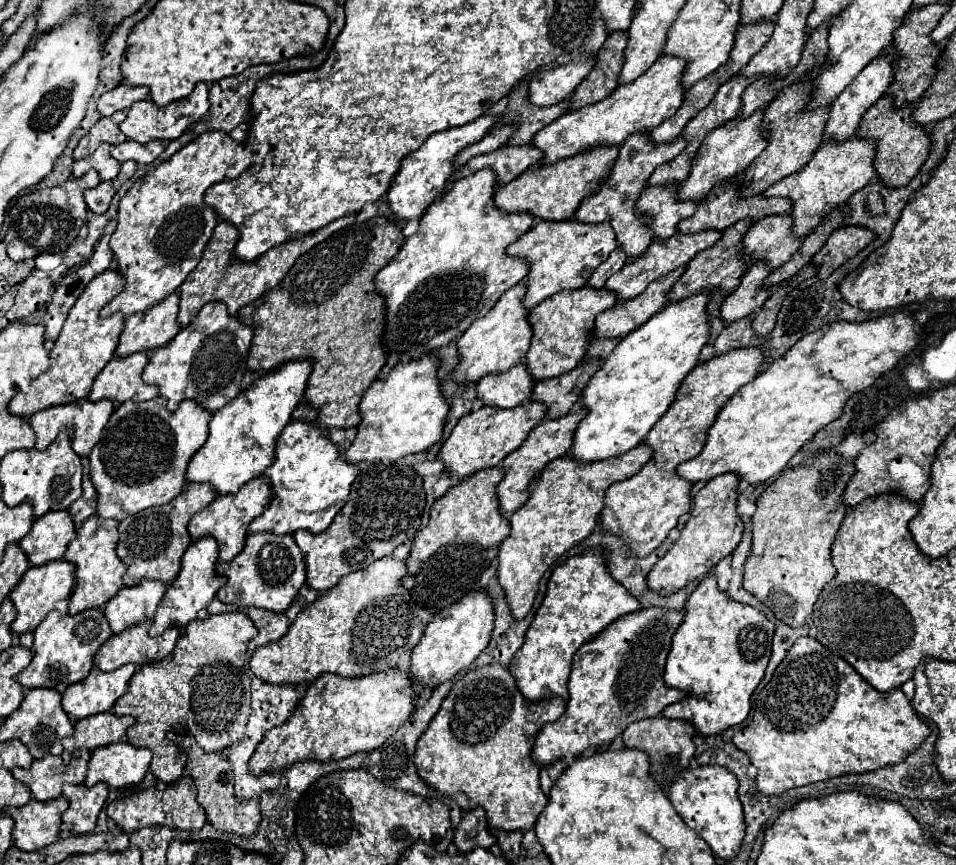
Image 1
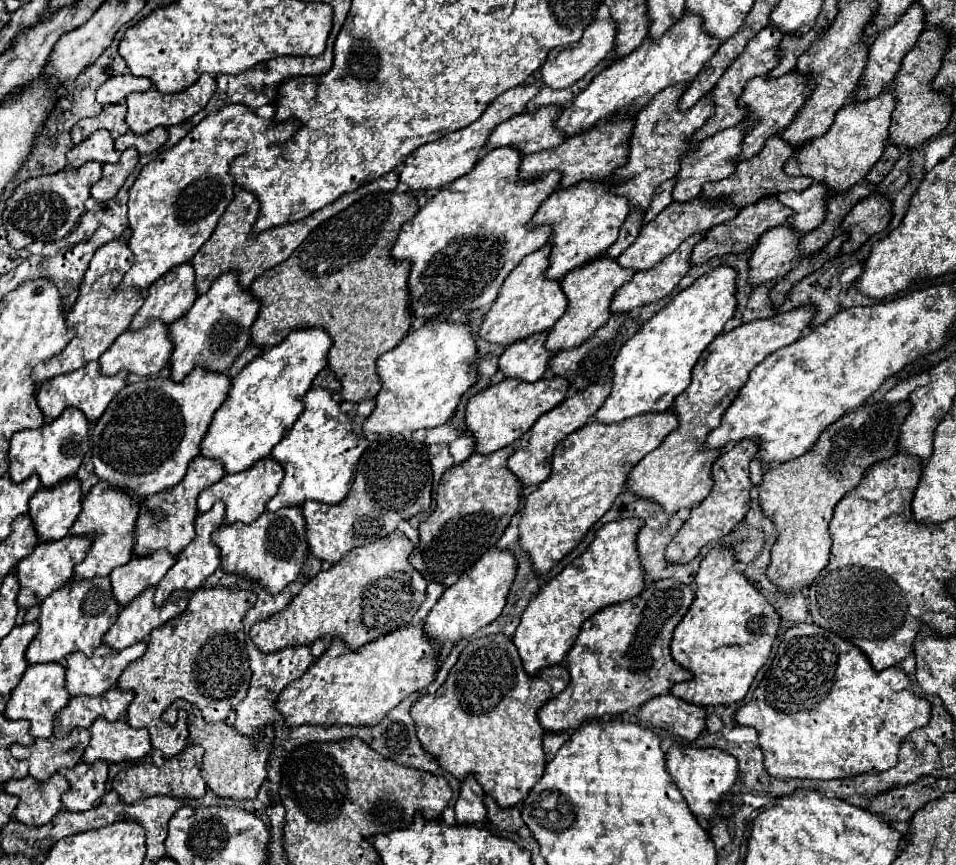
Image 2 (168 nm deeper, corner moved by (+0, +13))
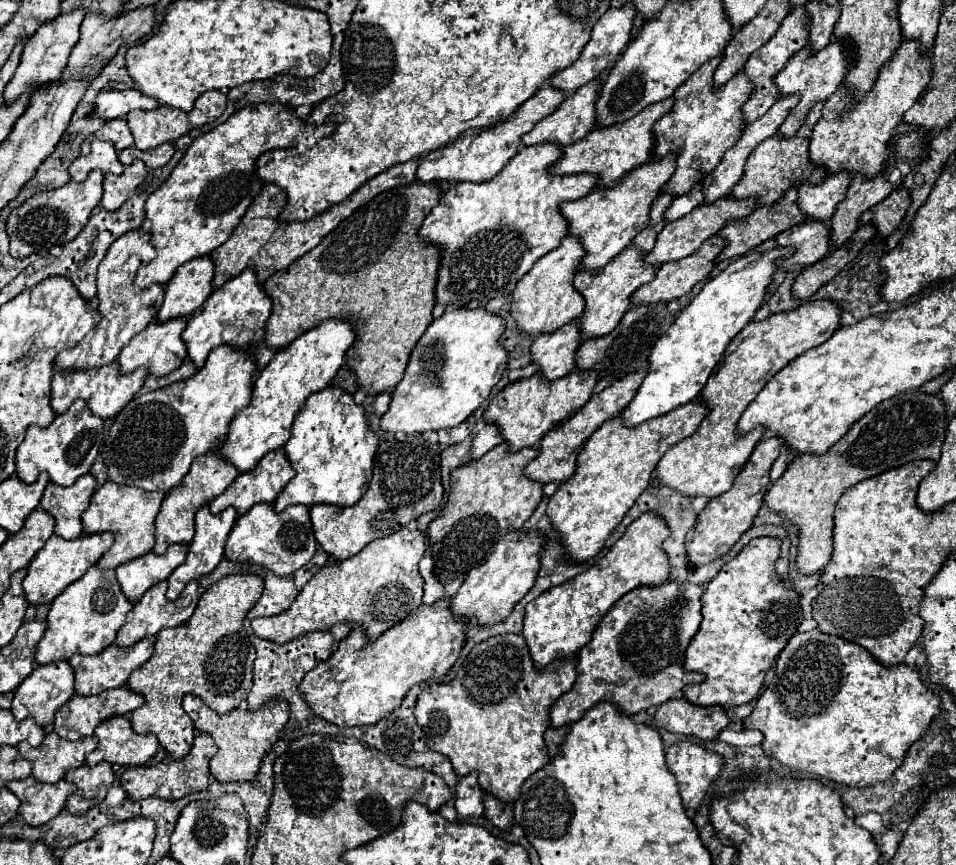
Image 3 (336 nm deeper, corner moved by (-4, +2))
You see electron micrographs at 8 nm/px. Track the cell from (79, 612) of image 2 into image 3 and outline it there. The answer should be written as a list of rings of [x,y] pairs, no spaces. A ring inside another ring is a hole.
[[[90,567],[82,579],[68,585],[54,601],[48,613],[48,629],[36,647],[36,663],[46,665],[60,659],[70,659],[74,653],[96,655],[116,641],[118,629],[124,625],[132,603],[124,597],[116,573],[112,569]]]

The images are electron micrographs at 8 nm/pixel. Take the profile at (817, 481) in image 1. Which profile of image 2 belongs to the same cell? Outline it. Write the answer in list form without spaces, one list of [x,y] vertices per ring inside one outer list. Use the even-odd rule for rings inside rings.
[[[904,400],[892,406],[860,406],[828,426],[808,454],[782,462],[764,474],[762,484],[758,486],[758,504],[764,516],[770,518],[778,530],[776,544],[772,546],[768,580],[778,586],[782,594],[788,596],[800,592],[828,566],[832,546],[828,522],[834,506],[844,498],[844,494],[860,484],[864,472],[872,464],[894,454],[898,428],[906,414],[908,402]]]

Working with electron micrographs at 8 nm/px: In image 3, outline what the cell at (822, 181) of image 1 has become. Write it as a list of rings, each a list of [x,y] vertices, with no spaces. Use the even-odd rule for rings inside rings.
[[[904,41],[894,57],[880,69],[878,81],[864,99],[854,101],[852,91],[846,85],[840,85],[836,93],[824,103],[822,117],[816,123],[810,137],[810,159],[816,165],[826,165],[830,173],[850,171],[852,175],[862,173],[874,177],[882,171],[884,161],[888,159],[888,141],[894,127],[902,121],[906,109],[910,109],[920,93],[926,89],[932,79],[932,61],[920,49],[918,41]]]

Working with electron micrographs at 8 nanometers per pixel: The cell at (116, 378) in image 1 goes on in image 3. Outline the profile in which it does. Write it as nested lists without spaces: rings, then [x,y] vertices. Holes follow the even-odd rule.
[[[184,317],[168,319],[164,323],[152,321],[142,333],[132,337],[130,343],[120,351],[120,355],[118,355],[120,371],[122,373],[132,373],[138,367],[146,367],[154,375],[168,375],[168,373],[172,373],[174,369],[178,369],[182,365],[182,361],[188,355],[186,353],[186,345],[182,341],[182,331],[184,329],[186,329],[186,319]]]

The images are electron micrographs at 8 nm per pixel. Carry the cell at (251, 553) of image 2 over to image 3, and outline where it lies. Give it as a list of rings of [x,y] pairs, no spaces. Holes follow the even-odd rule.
[[[254,505],[244,517],[236,519],[226,541],[226,557],[230,561],[264,565],[280,577],[294,575],[312,559],[314,551],[316,539],[310,523],[310,507],[306,505],[290,505],[284,513],[276,513],[272,505]]]

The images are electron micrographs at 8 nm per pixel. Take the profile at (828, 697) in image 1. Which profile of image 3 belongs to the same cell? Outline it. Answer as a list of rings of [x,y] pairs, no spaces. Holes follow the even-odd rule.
[[[814,629],[796,633],[780,653],[772,683],[758,697],[754,711],[744,719],[744,727],[758,729],[764,735],[764,753],[794,771],[846,787],[866,787],[886,781],[894,773],[910,745],[928,729],[928,723],[938,713],[940,697],[922,683],[916,667],[906,663],[884,667],[864,647]]]

